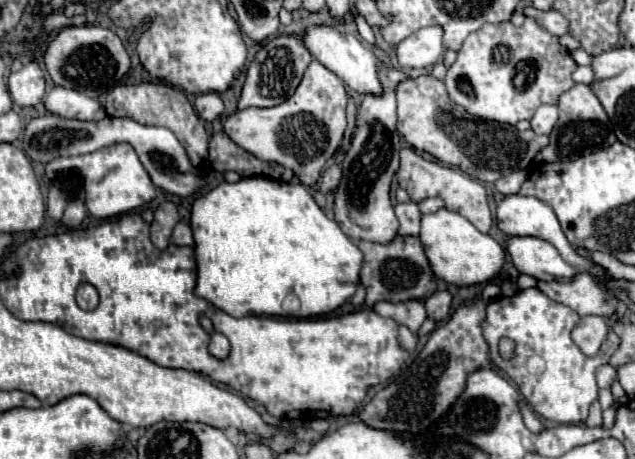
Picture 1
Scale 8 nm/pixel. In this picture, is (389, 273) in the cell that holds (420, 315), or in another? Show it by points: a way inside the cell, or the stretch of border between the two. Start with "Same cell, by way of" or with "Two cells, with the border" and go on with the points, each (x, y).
Two cells, with the border (373, 308), (376, 304), (378, 304), (378, 302), (383, 301), (388, 302), (388, 304), (402, 304), (402, 302), (412, 300), (419, 300), (424, 302)

